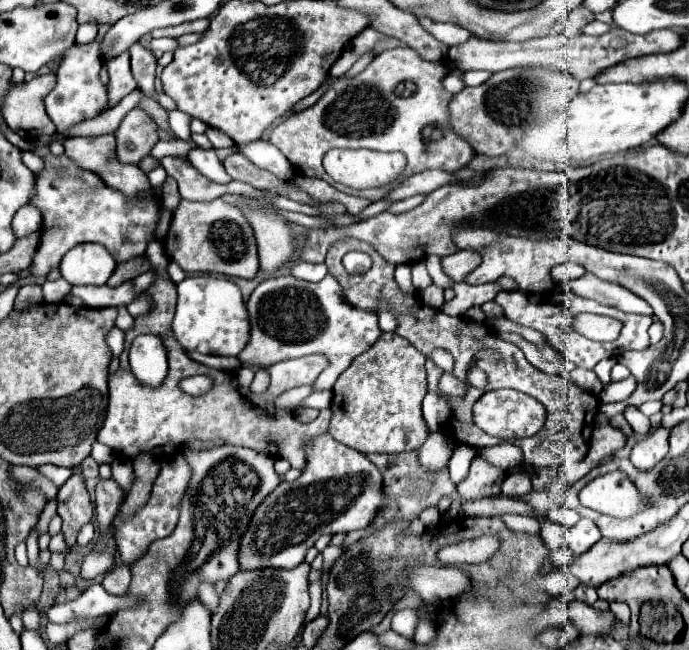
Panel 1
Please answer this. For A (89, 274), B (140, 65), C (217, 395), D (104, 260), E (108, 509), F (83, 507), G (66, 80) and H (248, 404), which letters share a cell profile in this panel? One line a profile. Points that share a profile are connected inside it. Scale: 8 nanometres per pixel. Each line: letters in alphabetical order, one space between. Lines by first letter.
A D
B
C H
E
F
G

